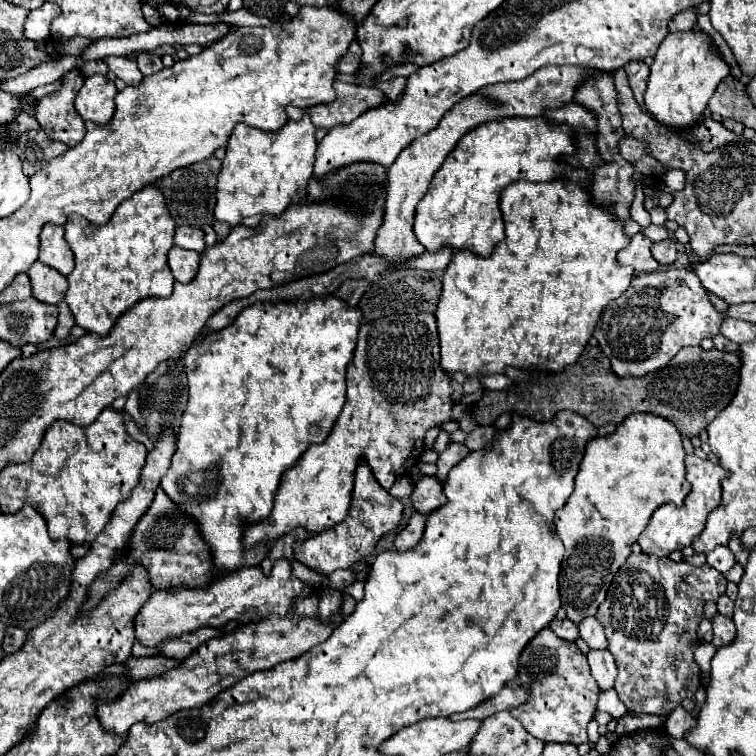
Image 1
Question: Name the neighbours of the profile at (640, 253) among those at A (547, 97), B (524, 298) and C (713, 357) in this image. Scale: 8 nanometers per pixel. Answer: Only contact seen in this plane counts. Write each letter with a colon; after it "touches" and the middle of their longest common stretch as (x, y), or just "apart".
A: apart
B: touches (625, 264)
C: apart

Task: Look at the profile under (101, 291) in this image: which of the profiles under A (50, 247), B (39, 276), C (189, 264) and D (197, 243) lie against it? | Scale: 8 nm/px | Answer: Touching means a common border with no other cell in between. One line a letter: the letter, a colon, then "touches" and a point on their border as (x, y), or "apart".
A: touches (73, 261)
B: touches (66, 289)
C: touches (168, 265)
D: touches (173, 236)

